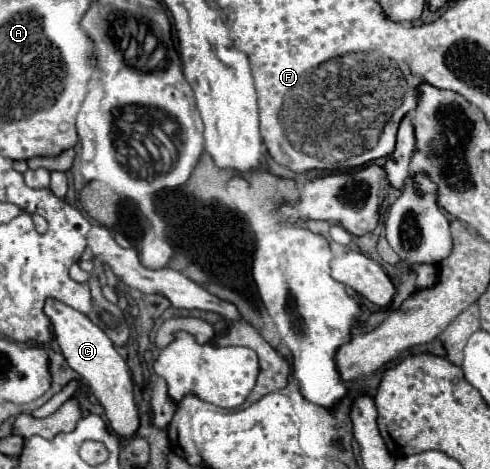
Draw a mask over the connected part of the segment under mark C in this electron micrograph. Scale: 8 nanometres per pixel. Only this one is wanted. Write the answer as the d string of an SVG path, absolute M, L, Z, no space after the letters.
M48 300L48 304L44 306L44 312L52 320L54 336L62 348L66 362L70 364L72 370L76 370L82 376L82 380L88 384L92 394L104 406L112 430L122 438L130 438L132 434L136 434L140 426L140 418L138 418L138 406L134 400L134 382L132 382L128 364L116 352L106 332L96 324L92 324L90 318L84 316L82 312L76 312L74 308L68 308L66 304L60 304L56 300Z

